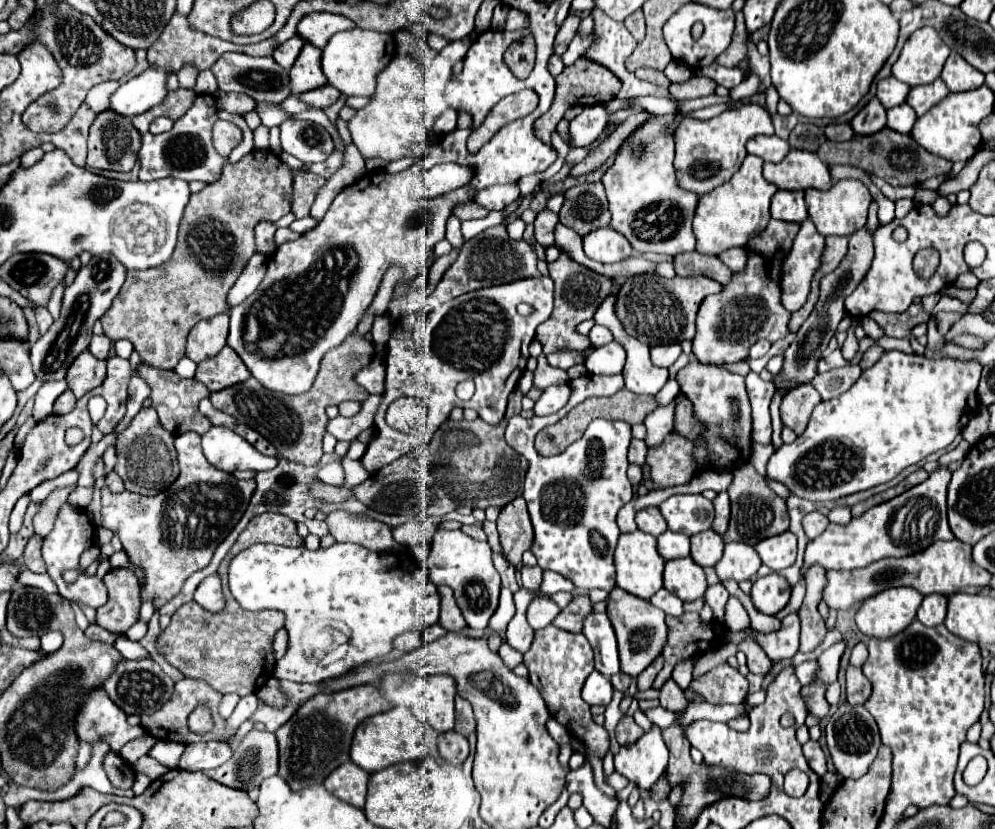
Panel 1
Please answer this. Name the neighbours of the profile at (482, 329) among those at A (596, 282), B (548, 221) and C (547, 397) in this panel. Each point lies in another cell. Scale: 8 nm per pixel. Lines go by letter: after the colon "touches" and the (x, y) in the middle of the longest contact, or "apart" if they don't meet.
A: touches (552, 310)
B: apart
C: apart

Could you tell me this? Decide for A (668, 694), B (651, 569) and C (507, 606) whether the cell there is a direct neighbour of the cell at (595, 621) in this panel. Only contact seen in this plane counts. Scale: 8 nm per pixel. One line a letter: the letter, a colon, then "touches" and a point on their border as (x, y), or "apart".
A: apart
B: apart
C: apart

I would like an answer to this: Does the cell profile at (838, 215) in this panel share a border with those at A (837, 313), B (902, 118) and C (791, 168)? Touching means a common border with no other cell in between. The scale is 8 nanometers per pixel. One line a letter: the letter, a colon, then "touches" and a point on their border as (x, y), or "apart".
A: touches (856, 230)
B: apart
C: touches (819, 189)

